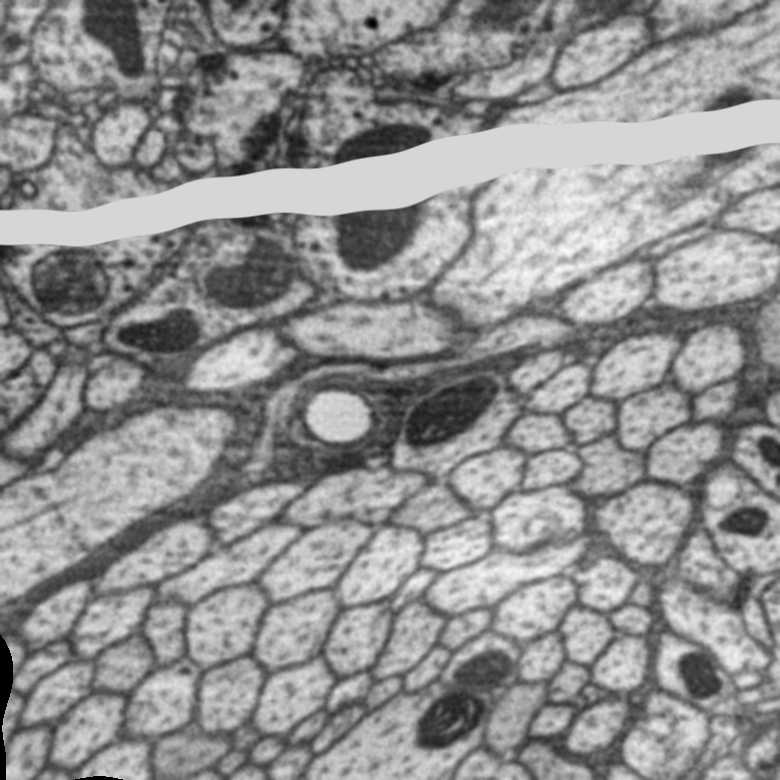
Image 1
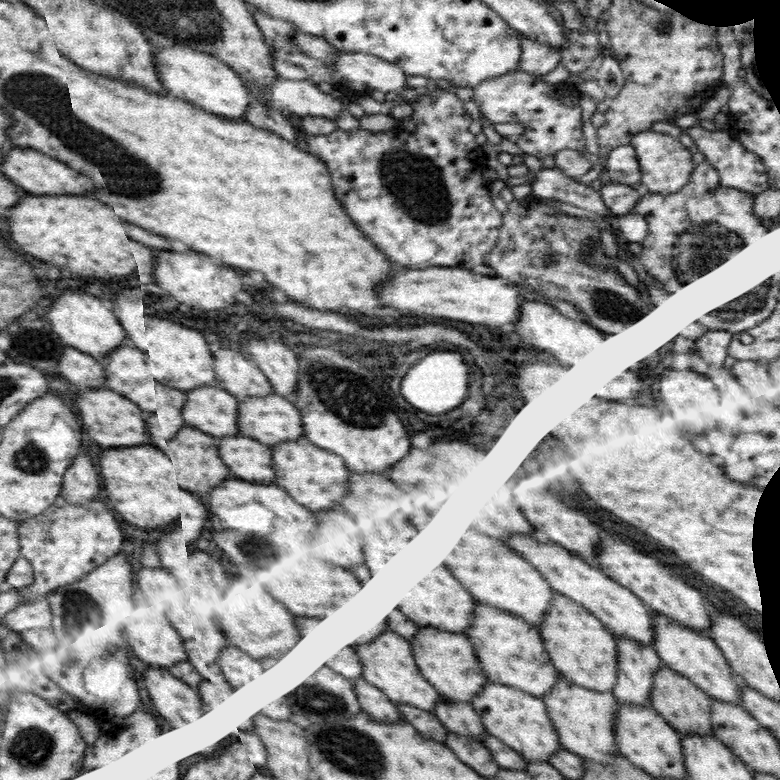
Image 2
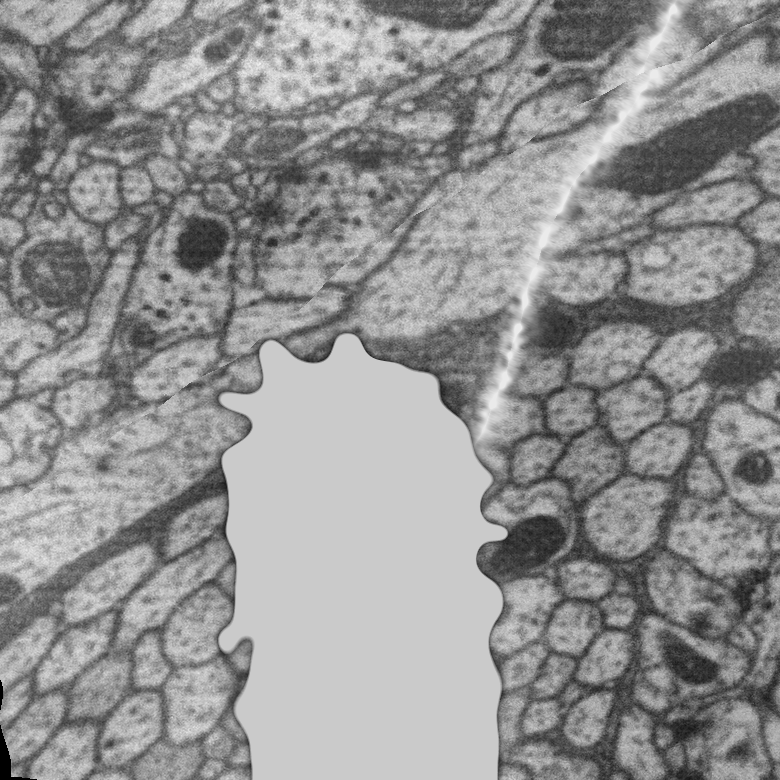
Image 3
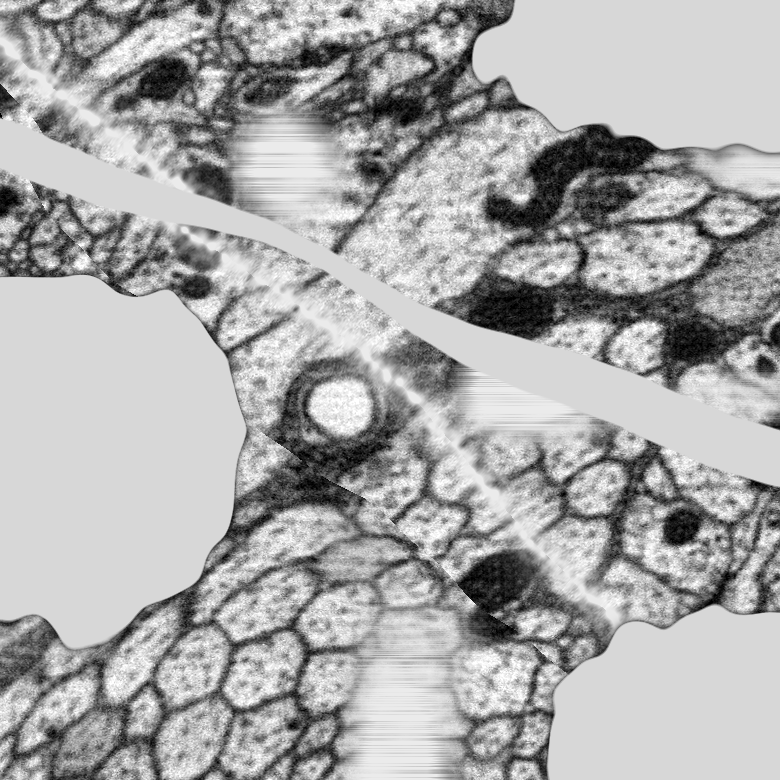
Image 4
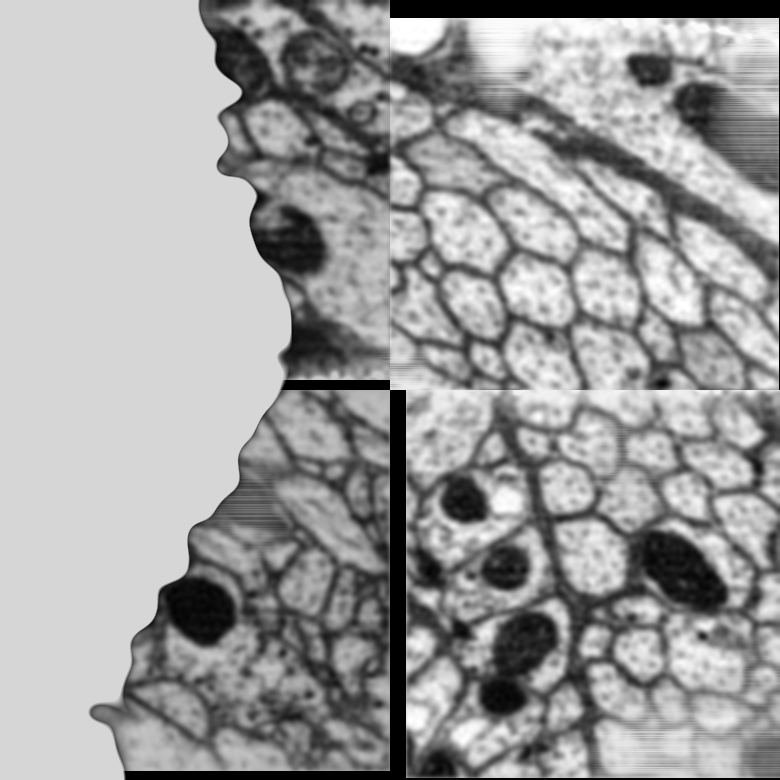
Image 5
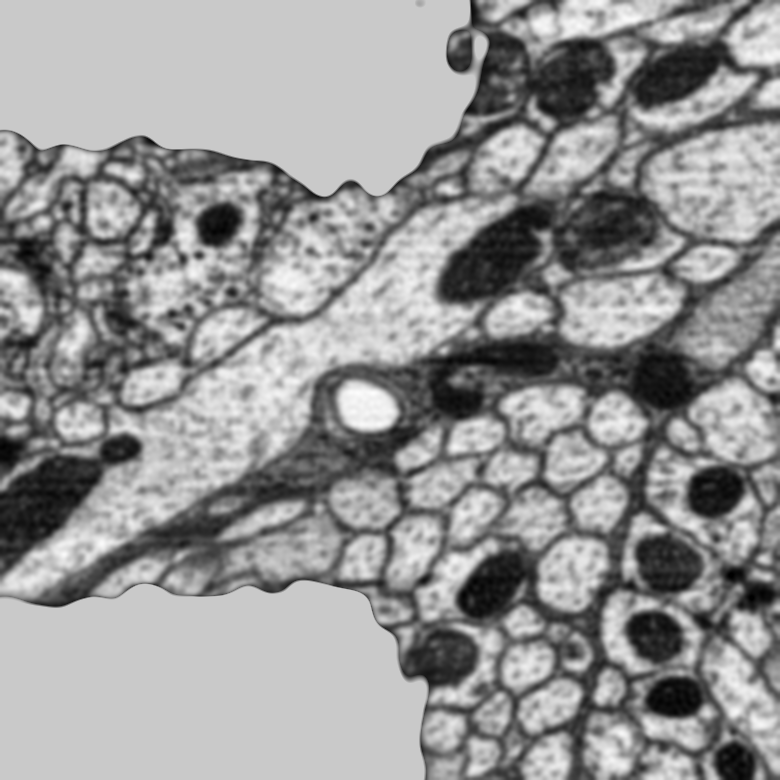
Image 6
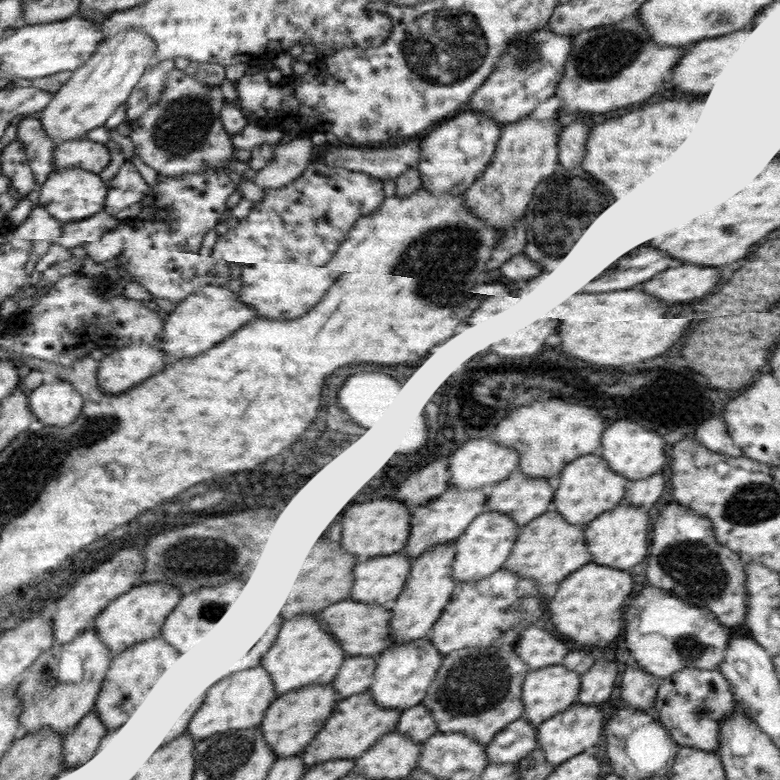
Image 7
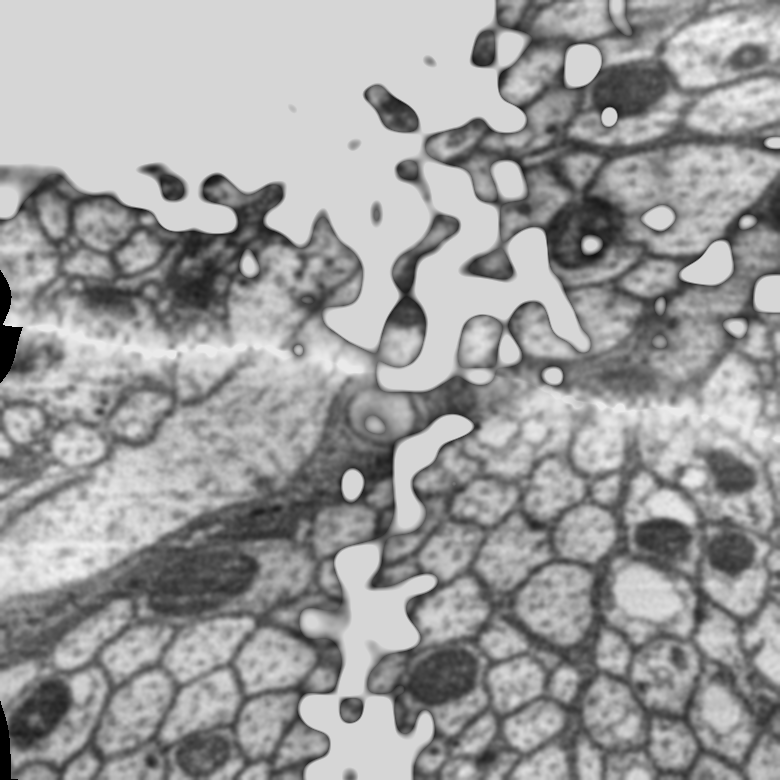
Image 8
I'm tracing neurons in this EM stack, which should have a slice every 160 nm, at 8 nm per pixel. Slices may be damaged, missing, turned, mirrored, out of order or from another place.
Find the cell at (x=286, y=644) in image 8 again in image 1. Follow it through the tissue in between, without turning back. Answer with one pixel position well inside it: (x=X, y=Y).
(x=393, y=555)

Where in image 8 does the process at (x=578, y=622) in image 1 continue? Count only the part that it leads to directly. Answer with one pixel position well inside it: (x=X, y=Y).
(x=512, y=684)

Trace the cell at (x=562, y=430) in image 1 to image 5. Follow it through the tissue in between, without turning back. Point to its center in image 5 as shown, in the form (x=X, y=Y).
(x=726, y=468)

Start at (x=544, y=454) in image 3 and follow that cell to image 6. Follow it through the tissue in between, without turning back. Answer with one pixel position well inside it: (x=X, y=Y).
(x=469, y=517)

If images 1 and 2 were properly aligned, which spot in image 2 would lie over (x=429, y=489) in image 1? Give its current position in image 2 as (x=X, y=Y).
(x=356, y=465)

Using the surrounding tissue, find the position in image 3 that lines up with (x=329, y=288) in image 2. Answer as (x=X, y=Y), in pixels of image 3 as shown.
(x=462, y=287)

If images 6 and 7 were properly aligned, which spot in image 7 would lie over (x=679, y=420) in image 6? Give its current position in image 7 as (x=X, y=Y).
(x=710, y=437)

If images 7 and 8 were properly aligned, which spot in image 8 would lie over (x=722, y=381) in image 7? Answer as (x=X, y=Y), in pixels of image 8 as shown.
(x=687, y=368)

